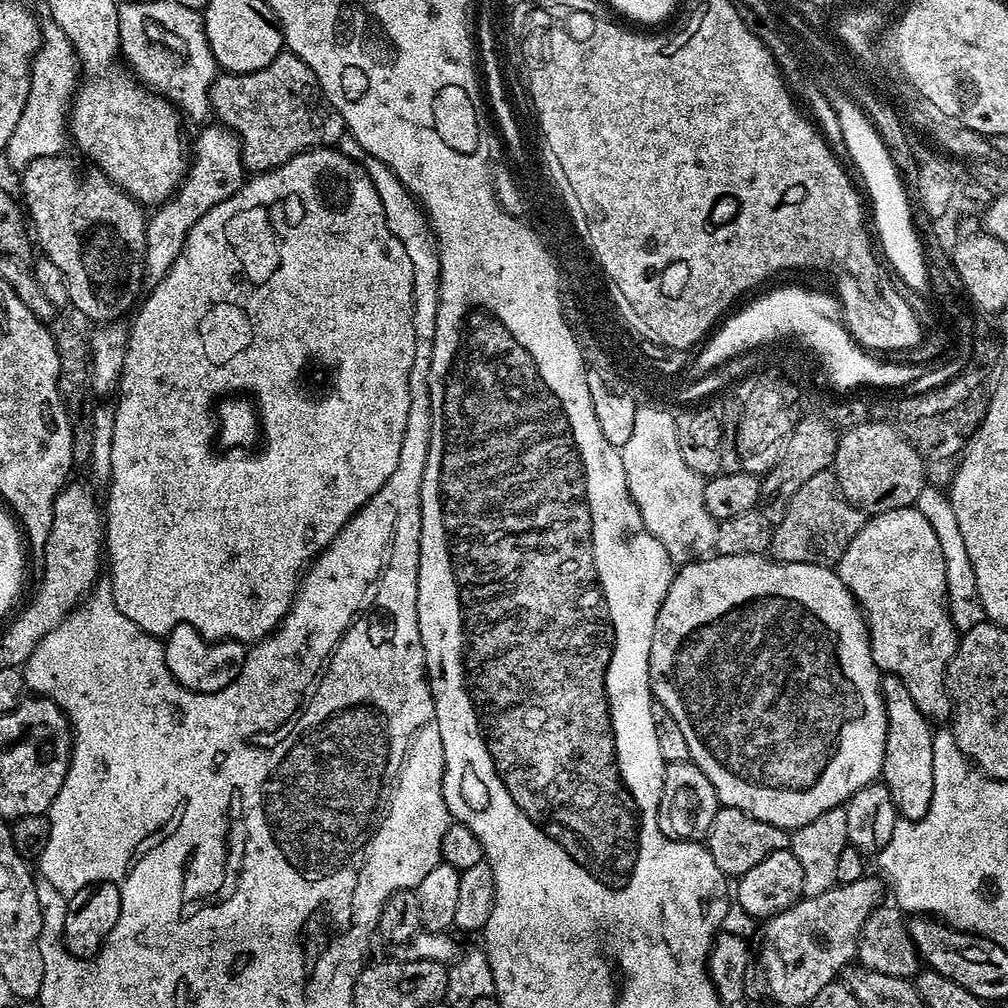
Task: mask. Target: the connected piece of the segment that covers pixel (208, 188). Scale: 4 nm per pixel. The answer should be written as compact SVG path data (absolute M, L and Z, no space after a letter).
M212 122L209 128L200 132L196 140L196 152L191 153L190 167L180 187L172 193L169 200L155 209L156 212L147 217L146 254L144 255L144 274L149 285L155 286L167 274L170 266L182 254L182 246L194 230L194 222L206 214L218 202L226 202L244 185L246 169L240 153L240 139L231 130Z

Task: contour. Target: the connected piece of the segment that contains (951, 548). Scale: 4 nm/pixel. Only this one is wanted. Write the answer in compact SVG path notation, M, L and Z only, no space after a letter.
M924 487L918 494L916 509L930 522L934 534L938 534L938 542L942 546L942 558L946 558L946 590L948 591L948 613L952 619L952 624L957 630L967 630L985 623L984 607L978 598L978 586L974 582L974 570L970 566L970 554L966 554L966 541L962 539L962 530L958 530L958 518L954 518L954 506L949 493L942 488Z

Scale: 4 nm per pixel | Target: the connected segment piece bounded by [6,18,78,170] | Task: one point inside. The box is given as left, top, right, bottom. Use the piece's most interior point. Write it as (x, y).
(53, 81)

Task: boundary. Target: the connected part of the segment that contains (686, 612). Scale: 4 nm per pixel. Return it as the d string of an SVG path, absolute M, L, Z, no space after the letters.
M760 554L754 556L713 555L711 558L693 560L692 563L683 565L673 575L672 585L668 588L666 598L658 610L658 618L654 622L654 634L650 642L648 683L652 686L654 699L662 702L662 706L666 706L670 718L674 718L674 722L678 722L678 730L682 730L682 738L686 738L686 746L688 747L688 754L692 763L700 767L702 774L706 774L706 778L710 778L710 782L714 782L714 790L718 794L721 805L725 808L737 808L743 812L749 812L754 818L758 818L762 822L770 822L779 828L795 830L806 826L806 822L814 822L814 818L818 818L818 814L826 814L826 810L841 807L853 794L858 790L862 790L867 784L873 783L883 773L888 723L886 722L886 712L884 710L884 695L880 693L882 673L876 667L876 663L872 657L872 643L868 637L868 621L864 619L864 613L861 612L856 597L840 581L840 575L831 567L823 568L817 564L786 564L783 562L771 564L770 561L764 559L768 558Z

